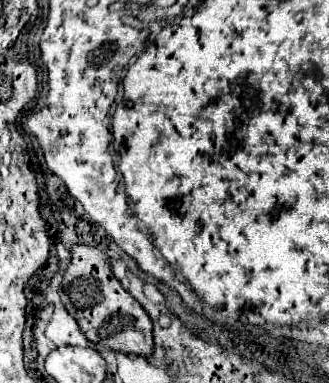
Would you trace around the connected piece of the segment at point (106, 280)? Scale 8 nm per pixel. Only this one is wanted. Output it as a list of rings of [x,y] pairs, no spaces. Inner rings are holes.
[[[74,244],[70,250],[70,264],[58,284],[58,294],[66,312],[78,322],[90,342],[116,352],[152,354],[152,320],[140,302],[120,286],[118,278],[112,274],[110,258],[102,250],[88,244]]]

